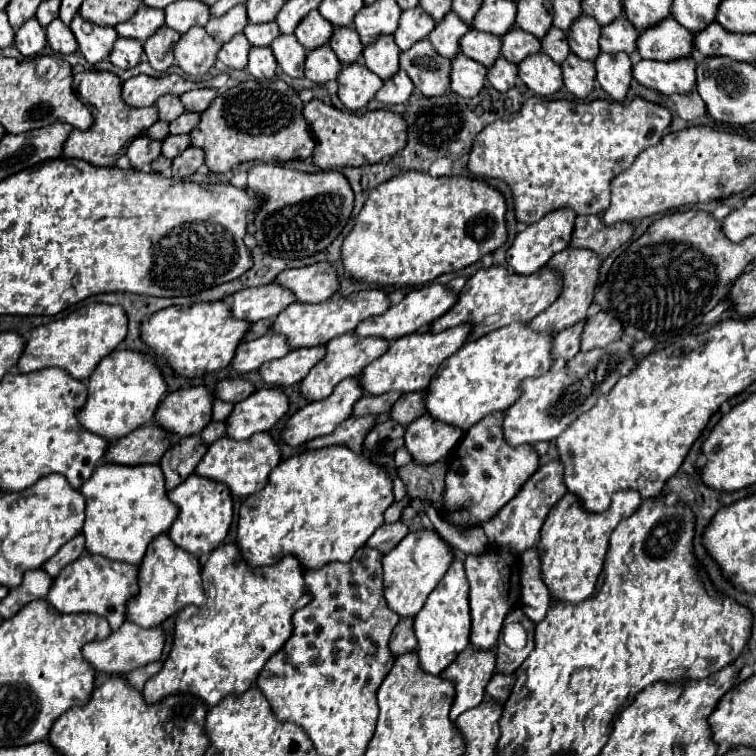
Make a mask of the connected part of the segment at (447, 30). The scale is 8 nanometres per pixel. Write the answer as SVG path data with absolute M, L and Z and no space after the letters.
M452 10L436 24L436 28L430 32L428 40L430 44L440 52L440 56L452 60L454 54L458 54L458 40L462 34L466 34L470 26L466 26Z

